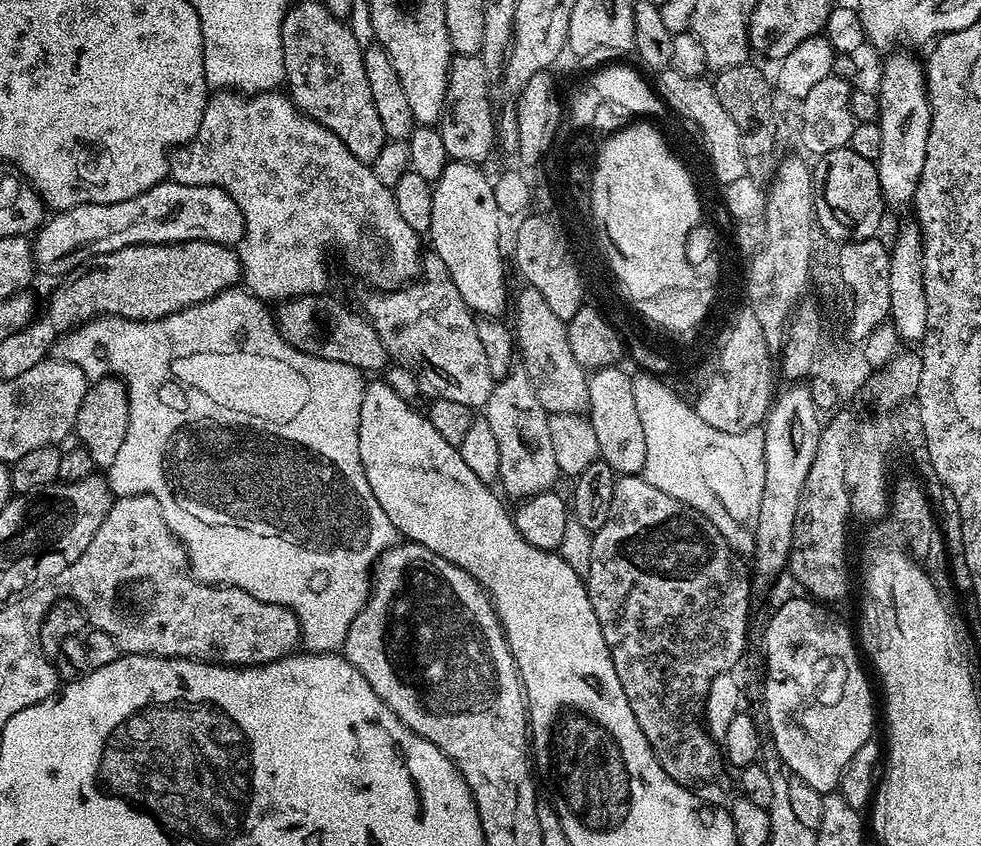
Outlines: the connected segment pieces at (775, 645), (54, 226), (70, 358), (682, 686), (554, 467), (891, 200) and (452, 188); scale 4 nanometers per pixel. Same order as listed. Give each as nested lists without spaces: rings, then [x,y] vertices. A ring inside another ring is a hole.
[[[799,596],[794,598],[794,602],[786,602],[786,606],[771,613],[773,616],[769,618],[768,629],[764,632],[764,652],[768,655],[768,673],[764,676],[764,712],[768,715],[768,728],[772,731],[771,743],[796,748],[795,771],[805,778],[820,776],[820,791],[835,793],[842,770],[846,770],[846,762],[854,758],[854,753],[866,741],[873,739],[872,692],[856,657],[858,644],[853,629],[851,632],[838,617],[831,616],[824,608],[827,607],[815,599]]]
[[[169,178],[164,183],[155,184],[150,190],[134,198],[126,198],[122,202],[79,204],[49,215],[32,240],[32,258],[41,273],[45,272],[48,276],[65,275],[64,277],[67,277],[75,273],[85,262],[102,254],[110,254],[114,250],[122,250],[131,244],[181,244],[187,240],[201,240],[236,246],[243,237],[242,210],[238,210],[238,202],[234,202],[234,198],[226,194],[226,190],[218,186],[186,186]]]
[[[237,286],[160,320],[97,316],[70,332],[63,332],[54,342],[50,356],[53,360],[78,366],[78,370],[88,375],[89,381],[101,379],[102,373],[111,374],[123,380],[127,387],[130,422],[126,442],[122,442],[118,455],[106,470],[108,490],[113,497],[152,496],[158,506],[162,506],[162,514],[170,530],[188,549],[190,571],[201,584],[241,588],[262,602],[289,608],[298,618],[302,644],[307,651],[335,653],[343,649],[354,618],[364,609],[374,580],[376,561],[397,543],[398,533],[396,527],[386,520],[386,510],[378,506],[378,498],[372,496],[370,482],[366,482],[366,470],[362,470],[362,458],[358,454],[358,422],[366,387],[365,377],[354,366],[311,356],[288,344],[276,326],[273,313],[264,308],[267,308],[265,301]]]
[[[643,475],[621,476],[617,479],[614,502],[610,502],[610,518],[606,518],[606,526],[594,533],[592,550],[590,572],[586,579],[590,606],[594,606],[594,618],[598,618],[598,626],[602,630],[602,638],[606,638],[614,670],[618,670],[618,682],[622,682],[626,702],[630,702],[630,710],[634,710],[638,726],[642,726],[642,734],[646,734],[646,742],[650,742],[654,758],[658,758],[662,770],[666,770],[666,774],[679,784],[697,786],[714,779],[722,765],[722,752],[706,723],[708,691],[714,678],[727,676],[733,671],[732,667],[743,658],[744,647],[748,644],[748,610],[752,606],[752,584],[748,581],[747,566],[701,512],[695,512],[690,506],[678,502],[678,498],[670,498],[670,494],[662,494],[662,490],[658,490],[658,486],[650,486]]]
[[[513,370],[506,378],[495,381],[482,414],[490,422],[492,433],[498,441],[498,455],[502,457],[498,484],[499,487],[504,487],[503,495],[513,496],[513,501],[519,502],[534,494],[553,491],[557,487],[556,479],[561,479],[562,473],[558,462],[554,462],[554,445],[548,425],[550,413],[544,409],[542,402],[538,402],[538,394],[534,394],[534,386],[527,374],[523,370]]]
[[[896,50],[884,64],[884,72],[878,76],[878,95],[880,99],[880,119],[878,121],[882,130],[882,154],[874,161],[878,170],[878,182],[884,195],[884,203],[889,209],[904,208],[913,203],[916,187],[922,174],[922,166],[926,166],[926,138],[930,138],[930,118],[932,111],[928,105],[928,81],[926,79],[926,68],[912,56]]]
[[[450,162],[434,181],[434,214],[427,235],[432,239],[431,251],[450,270],[462,302],[480,316],[503,317],[510,308],[508,280],[504,277],[504,256],[500,253],[500,223],[498,202],[494,202],[493,181],[488,180],[483,167]]]

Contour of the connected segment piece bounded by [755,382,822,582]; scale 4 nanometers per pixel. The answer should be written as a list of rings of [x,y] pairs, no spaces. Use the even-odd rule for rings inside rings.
[[[793,383],[784,393],[777,395],[768,410],[762,425],[764,429],[764,453],[766,454],[766,482],[762,486],[762,506],[758,506],[756,527],[756,550],[760,560],[760,576],[765,582],[771,581],[788,567],[794,518],[798,514],[798,502],[806,486],[806,474],[814,462],[818,450],[822,420],[811,397],[809,385]],[[818,416],[818,417],[816,417]]]

